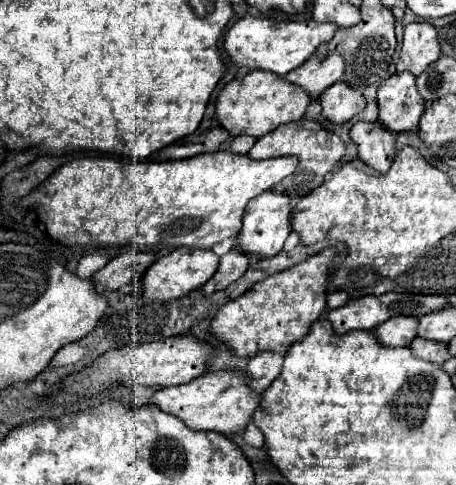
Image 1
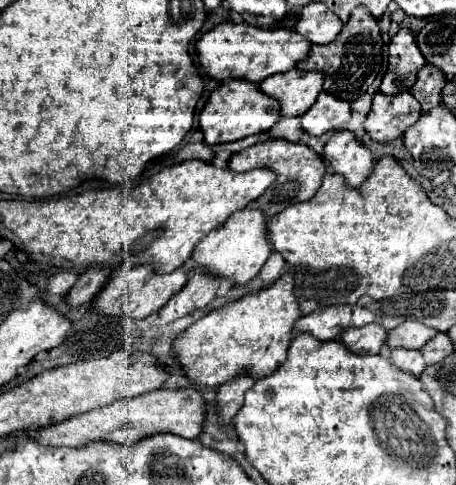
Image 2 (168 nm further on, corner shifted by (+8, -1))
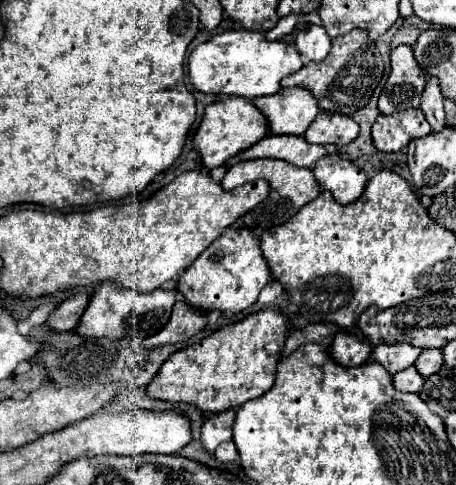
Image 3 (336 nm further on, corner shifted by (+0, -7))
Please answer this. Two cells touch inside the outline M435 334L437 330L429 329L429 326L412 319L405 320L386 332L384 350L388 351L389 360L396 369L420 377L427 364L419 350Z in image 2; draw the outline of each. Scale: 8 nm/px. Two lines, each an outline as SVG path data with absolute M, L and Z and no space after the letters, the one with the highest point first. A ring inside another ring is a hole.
M405 320L390 331L386 332L384 350L394 349L420 350L425 342L437 334L437 330L429 329L429 326L414 321Z
M394 349L388 351L387 355L396 369L412 374L413 377L420 377L427 366L419 350Z

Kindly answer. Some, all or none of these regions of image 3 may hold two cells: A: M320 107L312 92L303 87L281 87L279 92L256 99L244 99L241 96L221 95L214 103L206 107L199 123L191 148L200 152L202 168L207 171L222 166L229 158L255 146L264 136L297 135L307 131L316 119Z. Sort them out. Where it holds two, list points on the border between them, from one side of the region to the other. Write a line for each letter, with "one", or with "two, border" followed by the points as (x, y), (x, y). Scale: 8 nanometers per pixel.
A: two, border (251, 99), (251, 102), (267, 120), (270, 133)

